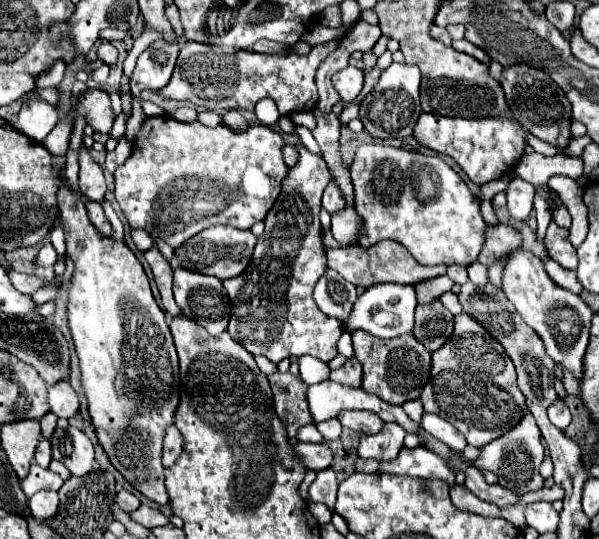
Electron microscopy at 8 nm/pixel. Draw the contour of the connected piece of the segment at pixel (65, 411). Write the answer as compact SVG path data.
M69 381L51 385L47 391L47 399L51 405L51 413L55 413L57 417L71 419L79 413L79 397L75 389L69 385Z

